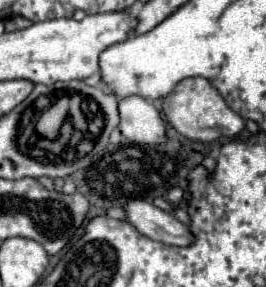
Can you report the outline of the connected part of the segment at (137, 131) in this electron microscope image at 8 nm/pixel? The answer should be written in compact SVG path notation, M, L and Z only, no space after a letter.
M128 96L120 100L120 132L140 146L156 146L166 142L166 124L152 102L142 96Z

